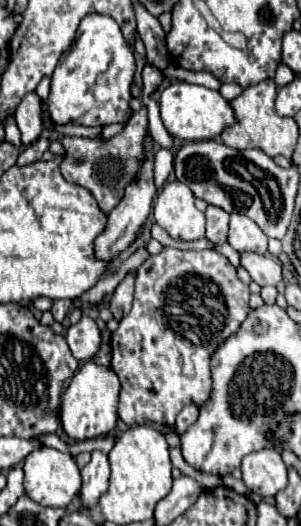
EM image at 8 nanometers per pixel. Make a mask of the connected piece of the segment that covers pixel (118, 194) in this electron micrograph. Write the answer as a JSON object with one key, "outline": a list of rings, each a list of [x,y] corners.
{"outline":[[[143,105],[137,113],[133,113],[127,127],[111,139],[85,139],[85,137],[63,137],[61,143],[65,147],[65,155],[61,161],[61,173],[67,181],[85,187],[97,201],[103,213],[111,213],[111,209],[121,201],[123,189],[139,177],[139,169],[143,165],[143,157],[147,155],[145,139],[149,137],[147,123],[147,107]]]}

